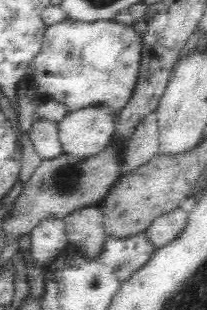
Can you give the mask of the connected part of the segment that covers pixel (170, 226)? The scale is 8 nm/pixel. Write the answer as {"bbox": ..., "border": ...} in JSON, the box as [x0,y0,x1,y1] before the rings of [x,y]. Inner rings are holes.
{"bbox":[143,208,187,248],"border":[[[180,208],[155,217],[143,231],[146,241],[154,248],[171,242],[184,227],[187,213]]]}

